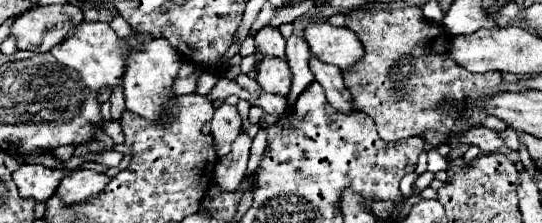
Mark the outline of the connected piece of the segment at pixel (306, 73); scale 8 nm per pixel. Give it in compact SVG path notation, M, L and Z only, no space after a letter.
M293 34L287 40L287 64L293 74L291 90L287 96L289 106L293 106L293 102L301 96L301 92L305 90L305 86L309 86L309 82L315 82L313 72L309 70L309 58L311 58L311 52L309 52L307 42L299 38L297 34Z

